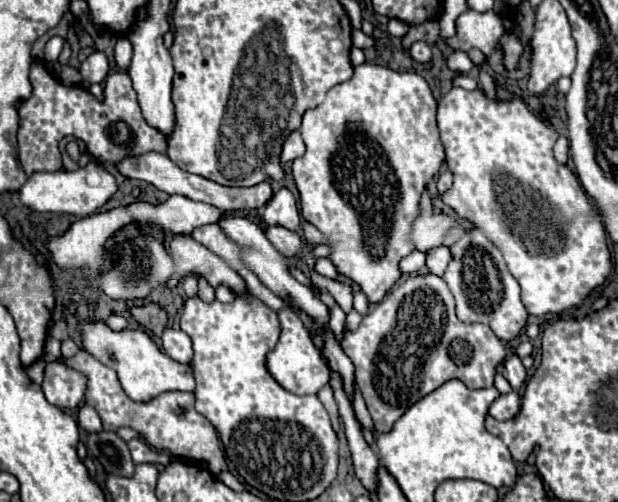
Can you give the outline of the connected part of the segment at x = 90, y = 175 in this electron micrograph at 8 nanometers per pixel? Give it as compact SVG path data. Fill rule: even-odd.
M89 162L83 168L73 172L57 170L57 172L37 172L33 174L21 188L21 202L39 212L63 212L73 216L91 216L95 214L113 194L117 192L115 178L101 166ZM63 174L63 176L61 176Z

